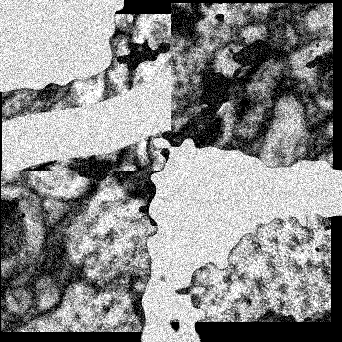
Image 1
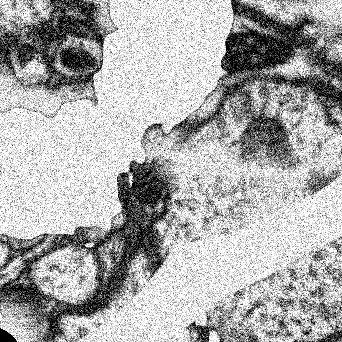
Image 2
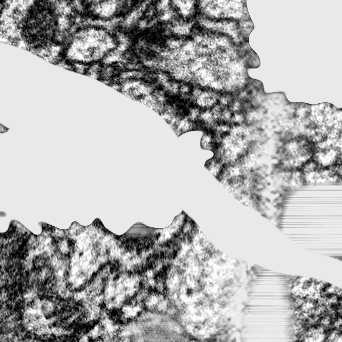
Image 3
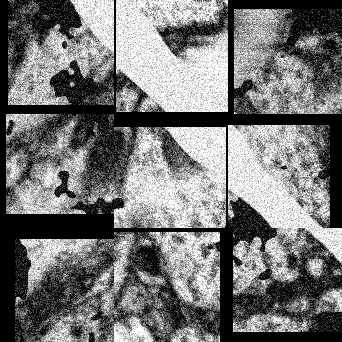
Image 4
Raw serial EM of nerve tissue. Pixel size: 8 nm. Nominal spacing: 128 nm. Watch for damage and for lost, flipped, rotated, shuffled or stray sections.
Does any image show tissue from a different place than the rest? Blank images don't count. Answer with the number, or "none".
3

